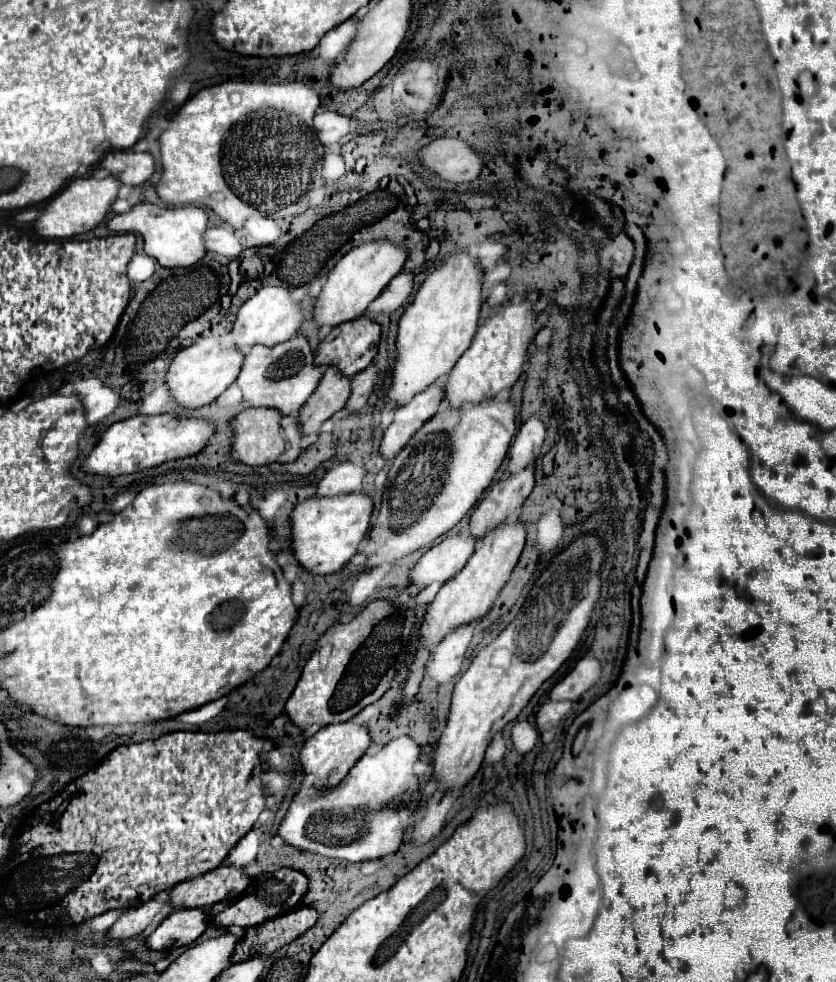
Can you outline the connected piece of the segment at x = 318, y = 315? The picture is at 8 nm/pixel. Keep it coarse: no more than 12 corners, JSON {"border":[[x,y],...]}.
{"border":[[389,239],[351,249],[327,273],[313,319],[325,333],[363,317],[403,269]]}

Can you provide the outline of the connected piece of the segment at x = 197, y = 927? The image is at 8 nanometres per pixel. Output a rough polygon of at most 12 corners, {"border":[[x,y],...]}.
{"border":[[201,909],[173,911],[149,937],[151,951],[191,945],[207,927]]}

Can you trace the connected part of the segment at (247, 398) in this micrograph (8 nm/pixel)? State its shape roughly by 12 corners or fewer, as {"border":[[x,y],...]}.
{"border":[[305,337],[255,345],[237,385],[251,407],[297,413],[323,377]]}

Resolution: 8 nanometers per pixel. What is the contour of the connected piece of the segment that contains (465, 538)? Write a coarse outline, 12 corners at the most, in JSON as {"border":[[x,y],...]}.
{"border":[[469,533],[445,537],[409,571],[423,591],[449,581],[473,555]]}

